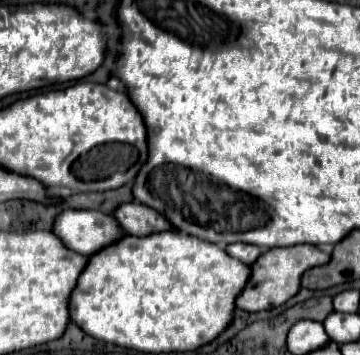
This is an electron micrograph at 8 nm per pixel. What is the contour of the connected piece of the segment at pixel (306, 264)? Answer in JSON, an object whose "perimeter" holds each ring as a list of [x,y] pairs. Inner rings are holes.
{"perimeter":[[[297,244],[297,246],[289,246],[289,248],[269,248],[257,258],[257,262],[251,264],[249,282],[247,282],[245,290],[237,296],[235,304],[237,304],[237,308],[241,308],[245,312],[259,312],[259,310],[267,310],[273,306],[281,306],[283,302],[287,302],[291,296],[297,294],[299,278],[307,268],[321,266],[327,262],[329,262],[329,254],[321,252],[313,244]]]}

